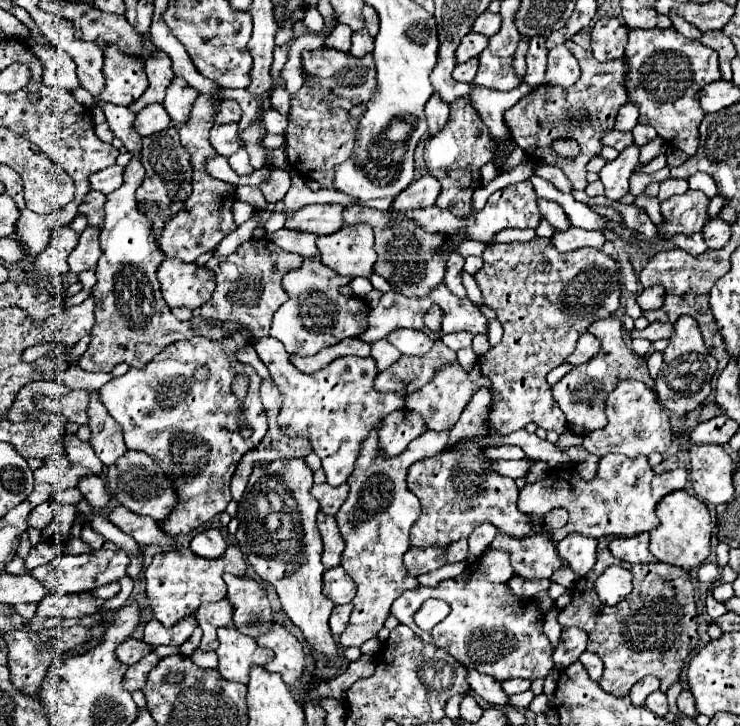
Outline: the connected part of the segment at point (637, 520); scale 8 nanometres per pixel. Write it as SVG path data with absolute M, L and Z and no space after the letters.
M603 456L597 464L597 474L591 480L583 480L581 474L571 468L553 468L539 482L527 484L519 492L519 510L545 520L547 512L555 508L565 508L569 512L569 522L559 530L549 530L549 536L559 542L567 534L579 532L583 536L601 538L601 536L637 536L659 526L655 516L655 504L669 492L685 488L687 468L679 466L677 470L655 474L647 456L627 458L627 456Z

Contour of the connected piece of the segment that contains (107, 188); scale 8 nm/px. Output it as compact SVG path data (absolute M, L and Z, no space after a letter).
M111 166L111 168L103 168L95 174L91 174L91 188L99 190L103 194L111 194L115 192L119 186L123 184L123 168L121 166Z

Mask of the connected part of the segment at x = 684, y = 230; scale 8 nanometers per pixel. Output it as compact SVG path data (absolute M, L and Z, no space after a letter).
M687 190L685 194L671 196L661 204L661 214L665 216L665 224L659 226L661 234L695 234L701 232L709 214L709 198L701 190Z

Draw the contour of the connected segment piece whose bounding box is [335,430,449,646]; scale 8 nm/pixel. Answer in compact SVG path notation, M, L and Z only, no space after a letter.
M425 430L419 438L411 440L407 448L411 448L411 454L399 454L391 460L379 458L377 448L377 434L371 432L369 438L363 442L359 460L355 462L353 474L347 478L349 484L349 496L345 504L335 514L339 532L345 542L345 550L341 554L341 566L351 576L351 580L357 584L357 594L353 598L353 614L351 622L345 628L345 632L339 636L341 646L361 646L363 642L377 636L377 632L383 628L385 620L391 616L391 604L395 598L399 598L407 588L419 586L417 578L407 574L407 568L403 564L403 554L411 548L409 544L409 532L411 526L417 522L421 514L419 498L407 490L407 470L413 462L425 456L433 456L435 452L443 450L447 446L449 430Z

